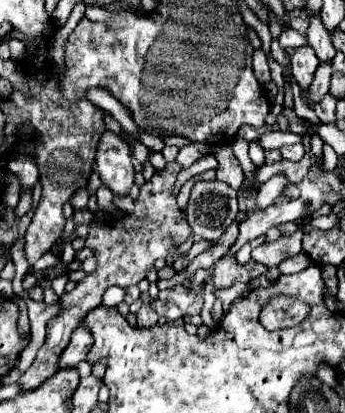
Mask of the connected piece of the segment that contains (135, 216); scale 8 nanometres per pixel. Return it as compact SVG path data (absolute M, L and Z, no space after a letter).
M167 163L163 171L155 171L155 175L141 185L141 193L135 199L133 213L107 213L99 211L91 223L89 223L89 235L85 245L93 249L93 255L97 259L97 269L89 273L85 279L81 279L71 293L61 295L61 313L47 323L47 339L43 347L37 351L37 357L33 365L21 375L17 381L21 391L31 391L45 383L55 371L57 371L57 359L61 351L67 347L71 331L81 323L81 319L101 305L101 297L107 287L121 287L127 289L129 285L137 285L141 279L147 277L149 269L153 269L153 263L157 259L165 259L173 249L177 249L181 243L185 243L193 233L187 225L185 211L179 209L177 197L173 193L177 173L183 171L181 165Z

